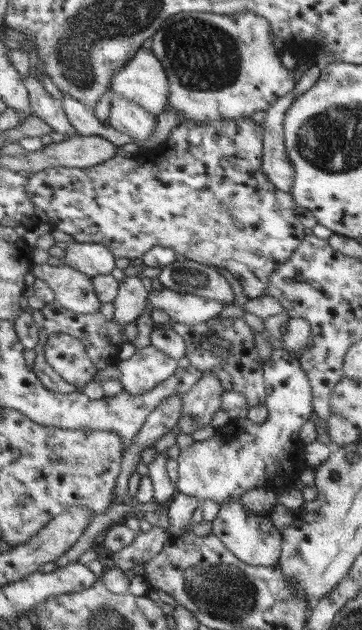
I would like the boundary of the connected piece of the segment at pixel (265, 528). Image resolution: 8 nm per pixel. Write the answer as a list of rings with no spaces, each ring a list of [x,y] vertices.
[[[240,498],[222,501],[219,516],[211,522],[211,534],[218,537],[237,559],[249,565],[277,566],[281,557],[282,537],[279,530],[271,527],[267,516],[247,512]]]

